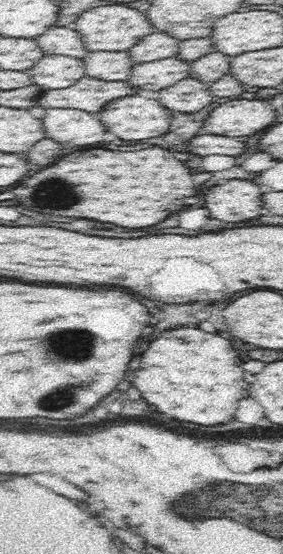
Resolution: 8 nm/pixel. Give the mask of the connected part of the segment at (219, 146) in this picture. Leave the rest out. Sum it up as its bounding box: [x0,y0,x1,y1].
[189,133,245,156]

